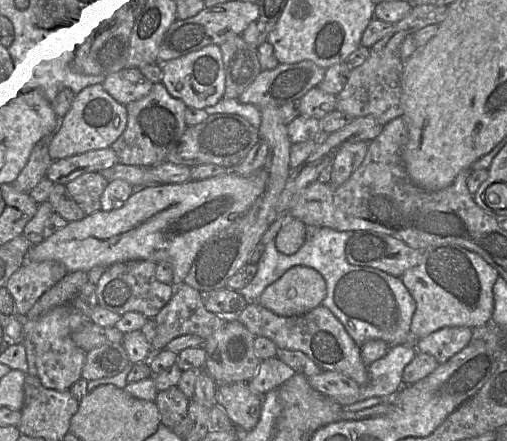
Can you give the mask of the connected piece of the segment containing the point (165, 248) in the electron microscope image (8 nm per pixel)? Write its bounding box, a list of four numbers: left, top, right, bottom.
[26,168,268,283]

